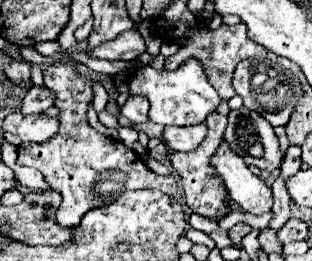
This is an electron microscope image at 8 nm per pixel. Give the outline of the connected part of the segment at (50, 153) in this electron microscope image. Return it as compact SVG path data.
M54 64L44 68L44 86L56 94L54 106L60 108L60 132L52 140L44 144L22 144L18 146L18 160L20 166L32 166L42 172L44 180L50 184L52 190L62 194L62 204L56 212L56 220L64 228L74 228L80 224L84 214L92 208L102 204L114 202L126 190L140 190L140 188L154 188L168 196L176 194L176 180L174 176L158 176L154 174L140 156L124 146L120 140L106 138L104 134L90 128L86 120L88 104L92 102L92 80L78 74L74 66Z

